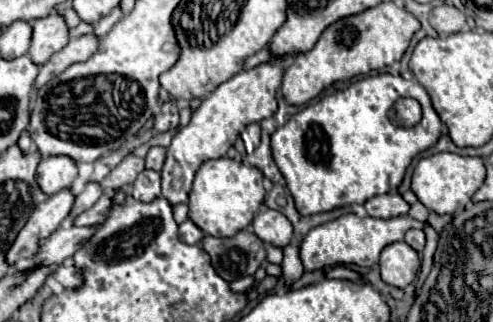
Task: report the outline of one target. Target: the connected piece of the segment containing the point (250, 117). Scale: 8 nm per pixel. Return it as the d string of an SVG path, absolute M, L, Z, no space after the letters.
M267 61L251 71L241 71L223 85L219 85L211 95L203 99L203 103L195 109L191 121L187 127L181 127L171 145L167 147L165 165L161 169L163 179L163 197L171 203L187 203L187 195L191 191L191 183L195 177L195 171L199 165L207 159L219 159L225 157L229 147L233 147L235 139L239 137L241 129L245 129L249 123L259 123L267 117L271 117L277 109L275 95L280 90L281 77L283 77L283 63Z

